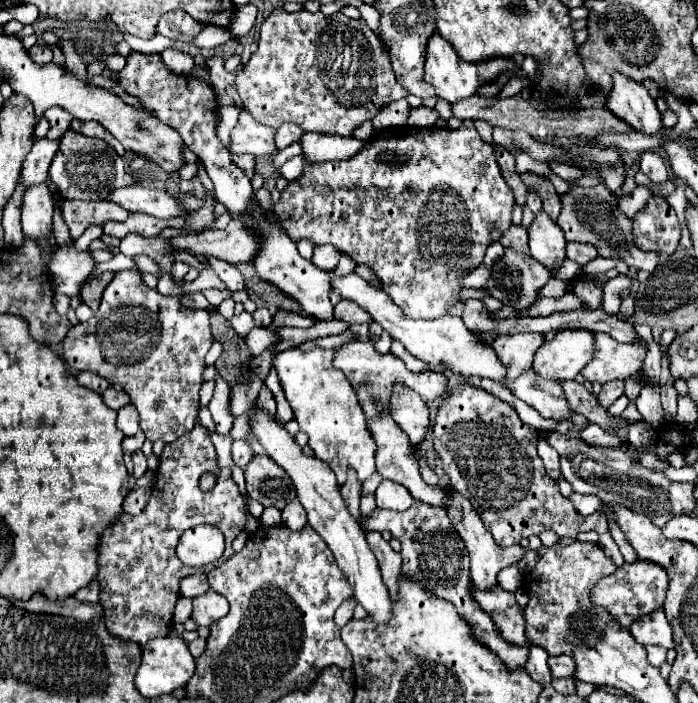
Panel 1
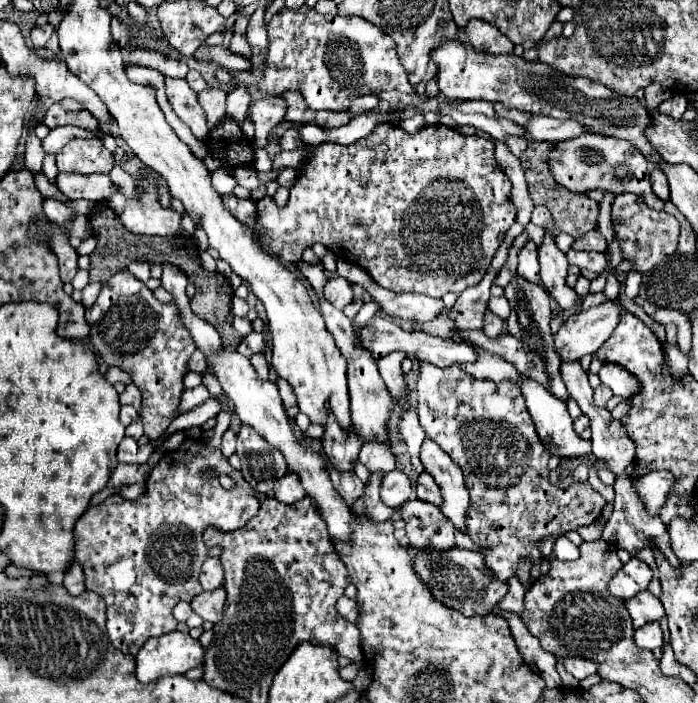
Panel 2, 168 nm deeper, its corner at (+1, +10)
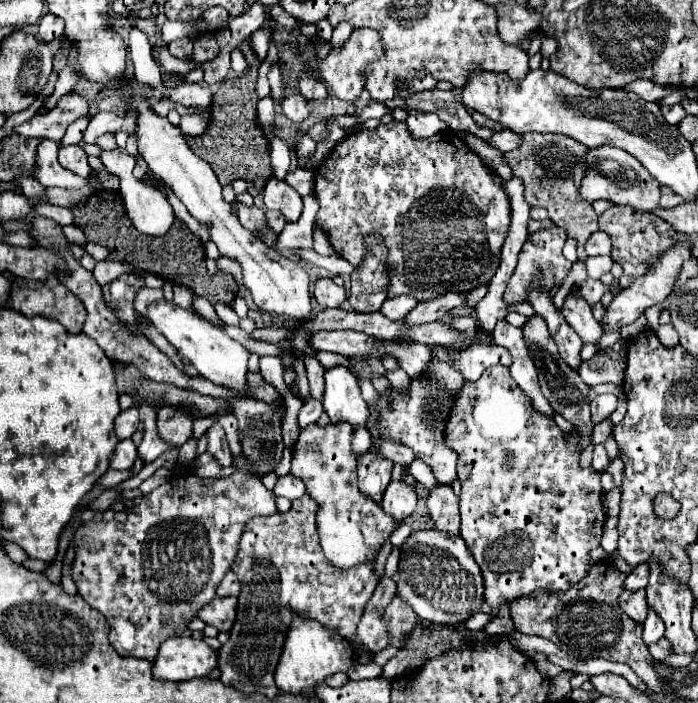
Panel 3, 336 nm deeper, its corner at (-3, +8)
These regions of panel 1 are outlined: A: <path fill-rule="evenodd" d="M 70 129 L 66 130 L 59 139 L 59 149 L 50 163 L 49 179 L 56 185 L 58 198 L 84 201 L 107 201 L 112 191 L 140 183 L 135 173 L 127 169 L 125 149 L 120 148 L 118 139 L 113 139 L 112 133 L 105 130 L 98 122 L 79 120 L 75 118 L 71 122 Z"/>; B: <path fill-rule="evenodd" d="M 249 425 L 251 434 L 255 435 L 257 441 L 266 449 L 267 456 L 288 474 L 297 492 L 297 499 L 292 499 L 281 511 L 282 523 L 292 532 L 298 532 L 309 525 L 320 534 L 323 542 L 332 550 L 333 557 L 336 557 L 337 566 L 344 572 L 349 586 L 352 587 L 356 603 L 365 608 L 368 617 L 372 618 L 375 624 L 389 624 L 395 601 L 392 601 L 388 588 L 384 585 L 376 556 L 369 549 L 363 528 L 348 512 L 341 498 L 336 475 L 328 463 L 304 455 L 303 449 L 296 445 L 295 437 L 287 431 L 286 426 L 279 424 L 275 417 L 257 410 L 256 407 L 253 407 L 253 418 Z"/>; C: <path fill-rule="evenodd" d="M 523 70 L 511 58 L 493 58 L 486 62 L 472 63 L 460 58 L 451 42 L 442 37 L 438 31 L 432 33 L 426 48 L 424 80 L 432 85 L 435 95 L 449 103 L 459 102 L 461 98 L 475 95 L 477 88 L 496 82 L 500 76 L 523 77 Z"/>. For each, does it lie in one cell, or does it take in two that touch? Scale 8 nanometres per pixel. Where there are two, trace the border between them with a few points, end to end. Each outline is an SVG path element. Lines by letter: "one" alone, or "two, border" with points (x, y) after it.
A: two, border (70, 129), (91, 137), (100, 137), (120, 156), (124, 157)
B: two, border (297, 498), (304, 508), (308, 524)
C: one

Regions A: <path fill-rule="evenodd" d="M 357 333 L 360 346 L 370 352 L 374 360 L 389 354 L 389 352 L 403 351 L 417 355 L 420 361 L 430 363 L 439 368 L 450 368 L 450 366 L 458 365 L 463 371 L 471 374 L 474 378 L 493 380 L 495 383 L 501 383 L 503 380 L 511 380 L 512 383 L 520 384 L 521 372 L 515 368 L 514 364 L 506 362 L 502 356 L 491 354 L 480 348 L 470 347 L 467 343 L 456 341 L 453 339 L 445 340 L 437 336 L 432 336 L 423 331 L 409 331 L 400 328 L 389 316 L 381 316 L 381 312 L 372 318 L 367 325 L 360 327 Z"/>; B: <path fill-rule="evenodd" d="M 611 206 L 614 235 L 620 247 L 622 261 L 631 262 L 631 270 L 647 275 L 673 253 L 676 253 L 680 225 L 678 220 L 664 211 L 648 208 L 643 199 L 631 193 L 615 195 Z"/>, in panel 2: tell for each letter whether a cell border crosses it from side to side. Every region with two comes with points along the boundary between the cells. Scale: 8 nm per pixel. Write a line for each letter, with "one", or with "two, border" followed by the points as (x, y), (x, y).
A: two, border (474, 348), (477, 356), (476, 359), (458, 365)
B: one

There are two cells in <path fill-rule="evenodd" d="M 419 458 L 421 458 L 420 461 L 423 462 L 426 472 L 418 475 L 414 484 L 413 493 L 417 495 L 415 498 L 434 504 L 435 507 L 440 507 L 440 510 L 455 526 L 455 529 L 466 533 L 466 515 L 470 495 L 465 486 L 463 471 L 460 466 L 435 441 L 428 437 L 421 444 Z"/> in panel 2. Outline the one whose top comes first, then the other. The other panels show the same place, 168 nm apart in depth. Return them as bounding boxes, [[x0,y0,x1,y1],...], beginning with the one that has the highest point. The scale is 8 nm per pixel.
[[419,437,470,533],[413,472,443,507]]

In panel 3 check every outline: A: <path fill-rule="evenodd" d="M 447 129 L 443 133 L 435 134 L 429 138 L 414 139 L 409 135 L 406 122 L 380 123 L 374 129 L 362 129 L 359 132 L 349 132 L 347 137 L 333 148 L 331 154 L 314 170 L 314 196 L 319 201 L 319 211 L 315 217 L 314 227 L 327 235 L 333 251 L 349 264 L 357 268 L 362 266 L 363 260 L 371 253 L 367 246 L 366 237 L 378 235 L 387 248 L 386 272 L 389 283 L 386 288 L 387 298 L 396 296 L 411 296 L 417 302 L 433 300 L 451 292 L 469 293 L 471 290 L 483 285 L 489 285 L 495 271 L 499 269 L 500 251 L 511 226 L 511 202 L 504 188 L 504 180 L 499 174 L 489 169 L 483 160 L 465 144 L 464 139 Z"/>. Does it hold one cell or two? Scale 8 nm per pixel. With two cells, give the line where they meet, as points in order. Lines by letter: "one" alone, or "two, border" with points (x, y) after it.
A: one

